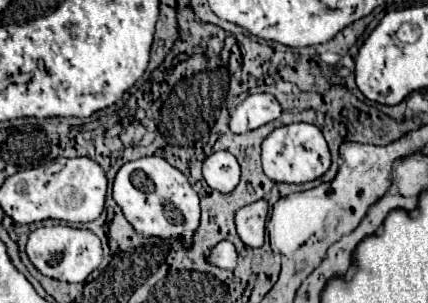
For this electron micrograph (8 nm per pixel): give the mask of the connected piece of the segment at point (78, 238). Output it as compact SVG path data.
M56 223L31 231L27 241L27 255L43 275L67 283L83 283L89 273L102 262L103 249L99 237L93 231L73 229L67 224Z

